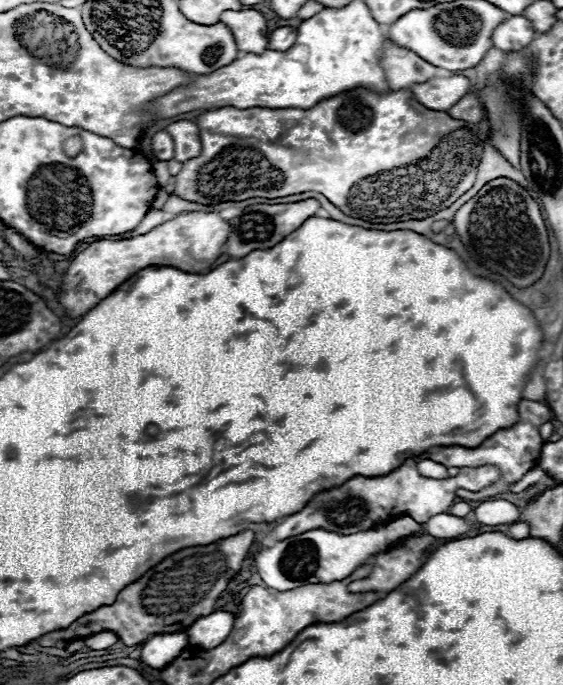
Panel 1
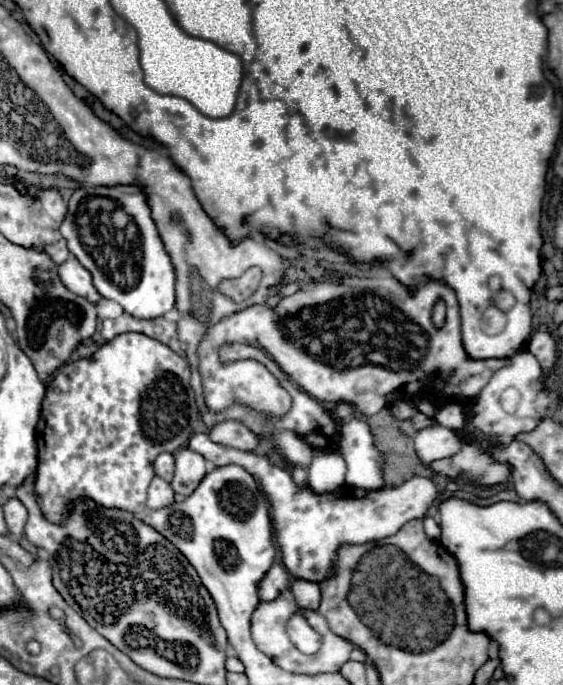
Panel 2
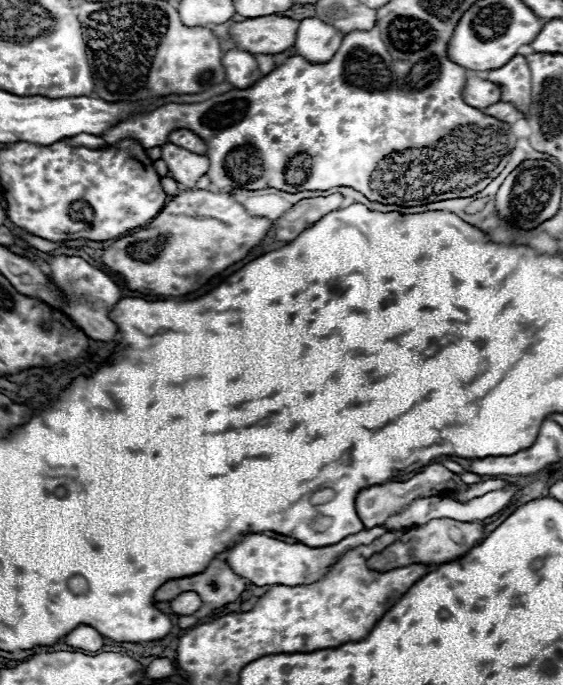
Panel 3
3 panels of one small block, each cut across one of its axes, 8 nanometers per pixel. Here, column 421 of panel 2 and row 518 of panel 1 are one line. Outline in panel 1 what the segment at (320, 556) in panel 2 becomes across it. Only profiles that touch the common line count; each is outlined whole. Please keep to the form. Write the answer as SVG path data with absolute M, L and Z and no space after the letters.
M490 500L482 502L476 510L476 518L484 526L500 526L500 524L514 524L520 518L520 508L506 500Z

